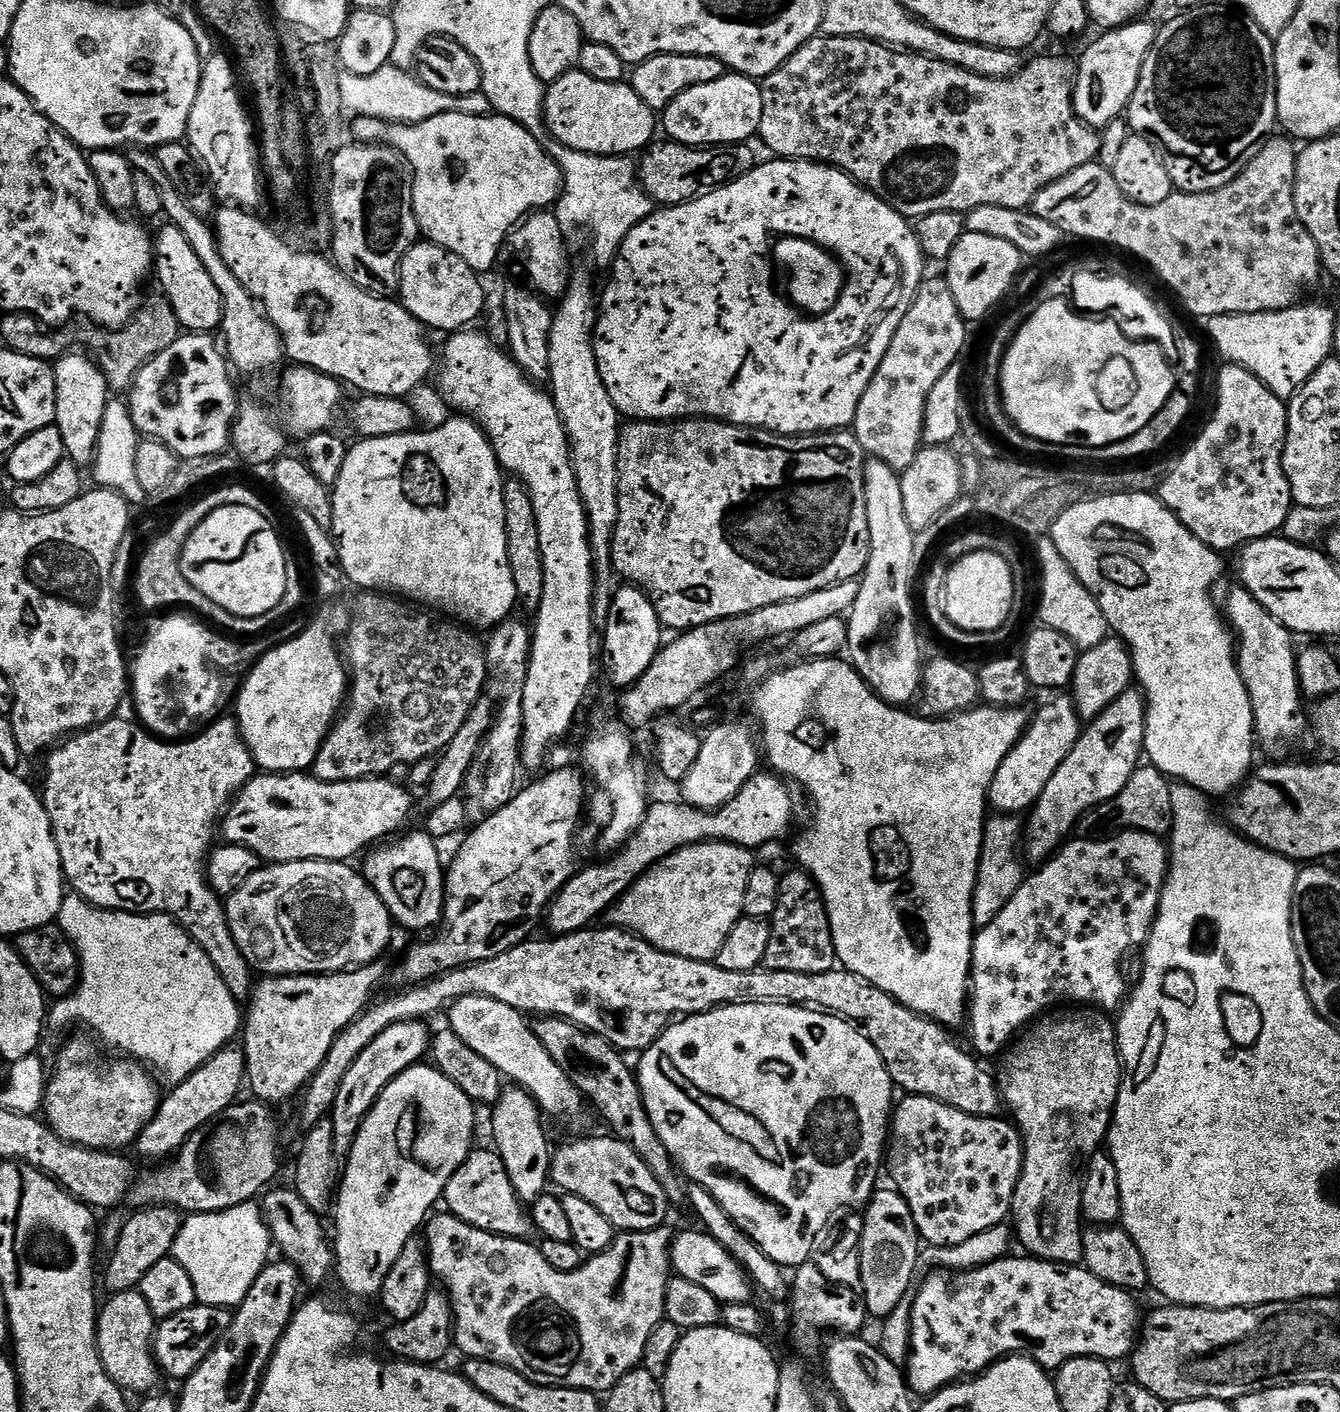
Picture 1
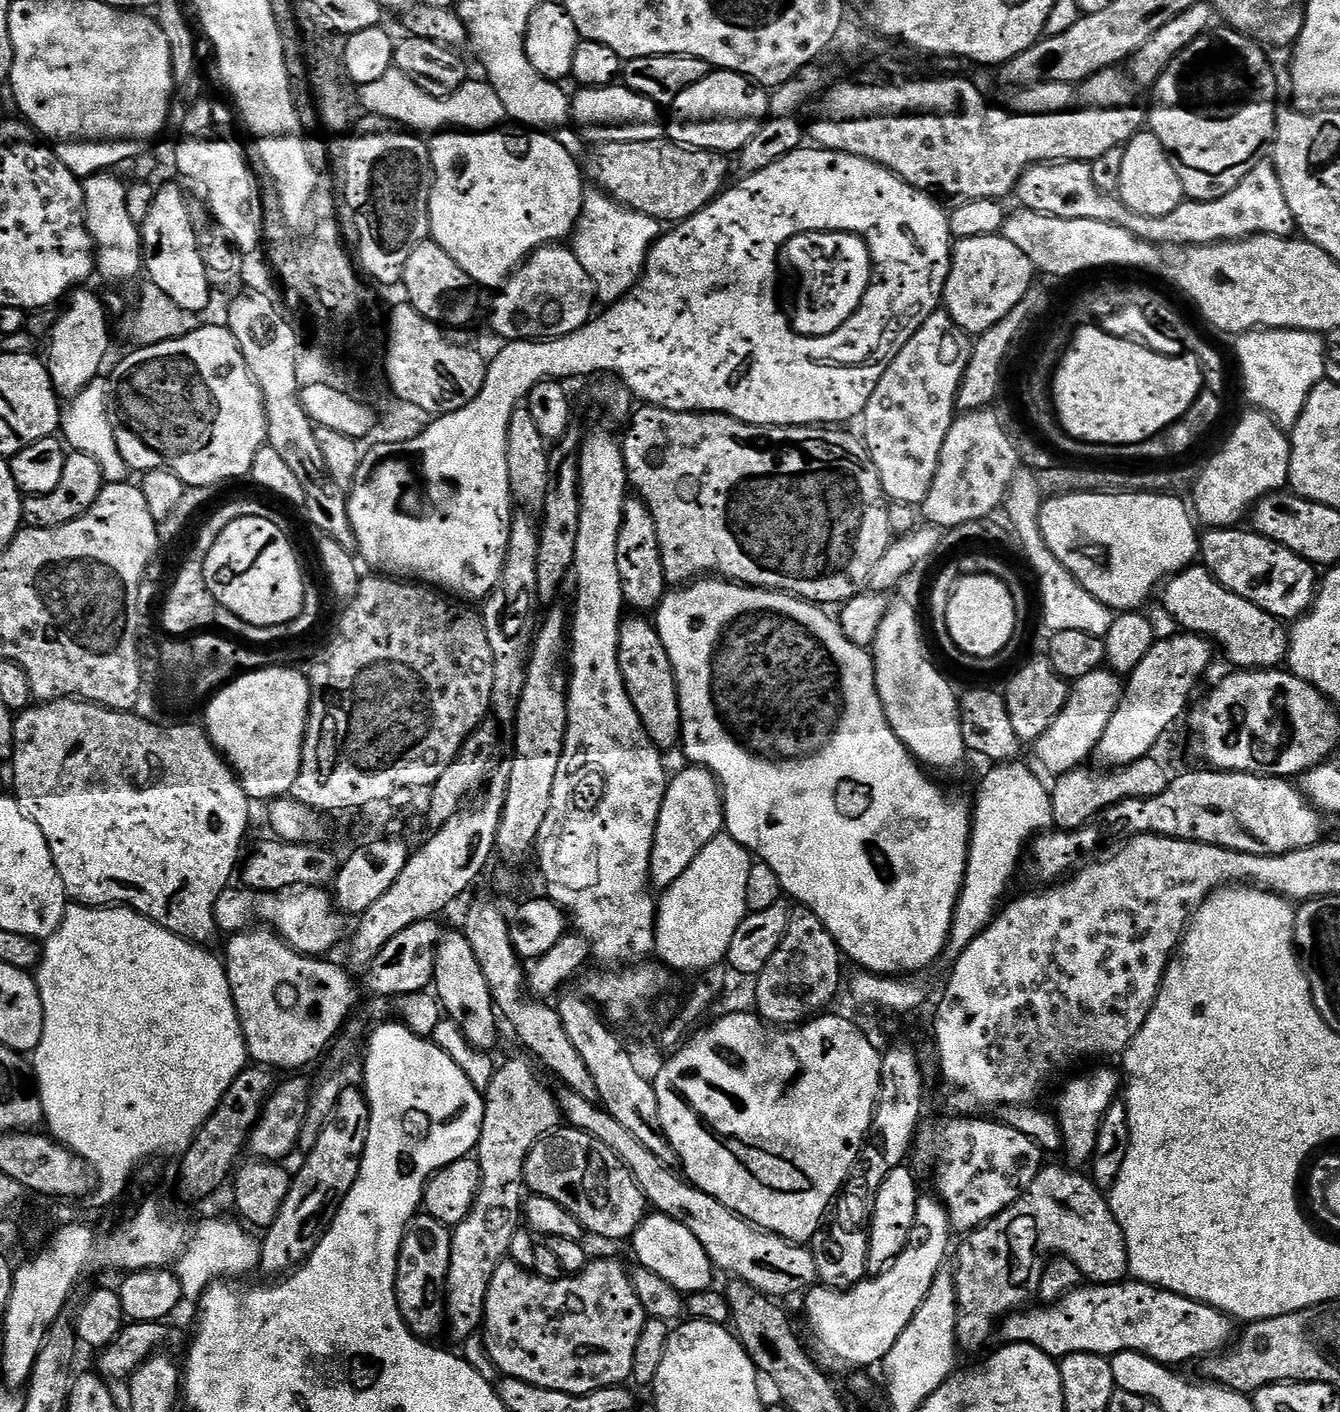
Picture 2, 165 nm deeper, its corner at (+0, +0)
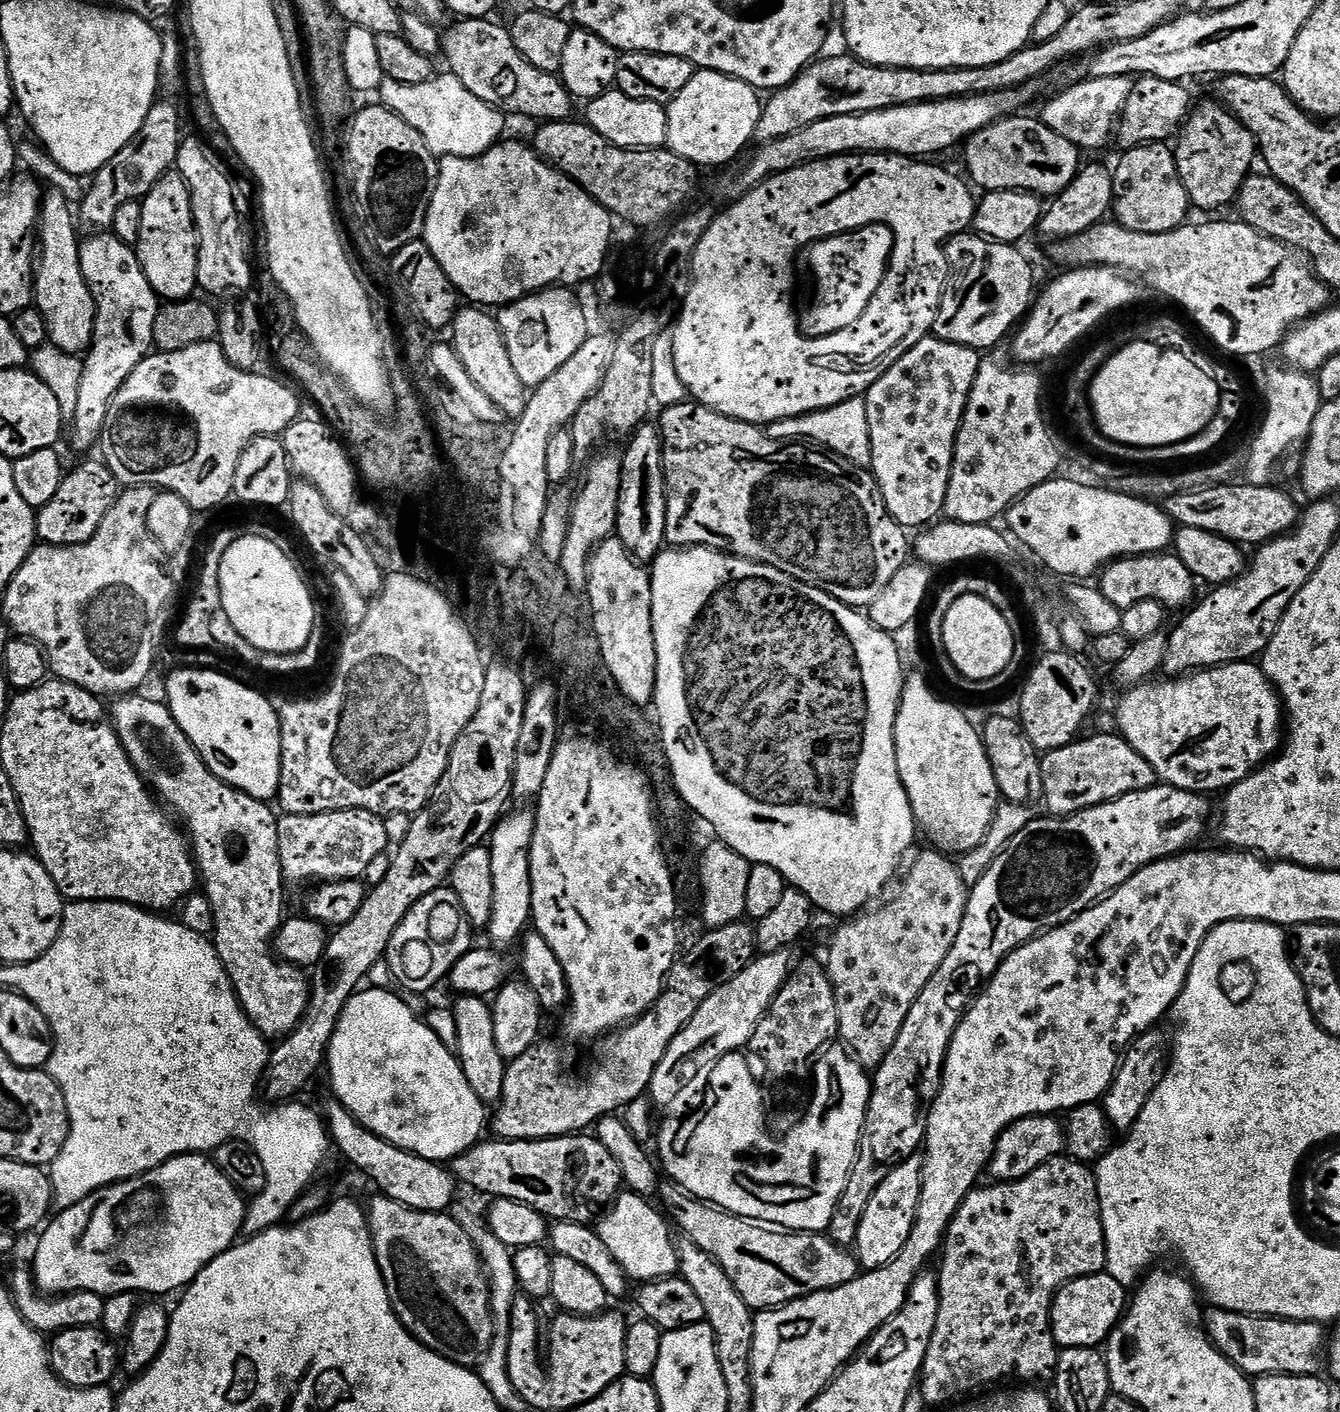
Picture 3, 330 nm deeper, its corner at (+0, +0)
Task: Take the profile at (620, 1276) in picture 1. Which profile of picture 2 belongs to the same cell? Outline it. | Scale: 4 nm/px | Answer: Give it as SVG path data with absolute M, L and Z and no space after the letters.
M505 1258L494 1270L494 1278L490 1282L490 1290L486 1294L486 1310L484 1311L484 1322L482 1325L482 1335L484 1345L490 1354L490 1358L495 1362L497 1369L504 1376L513 1376L522 1382L530 1382L539 1388L546 1390L558 1390L571 1396L585 1396L591 1392L597 1392L603 1388L614 1388L623 1385L631 1377L634 1366L634 1349L638 1346L638 1338L642 1334L642 1326L648 1321L649 1316L642 1306L638 1294L634 1294L632 1277L629 1269L623 1268L618 1261L612 1258L600 1258L589 1261L589 1264L581 1272L566 1274L561 1280L547 1280L537 1276L535 1271L528 1271L520 1265L516 1265L512 1259Z

